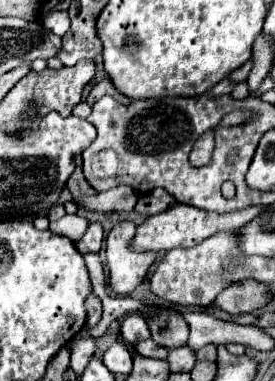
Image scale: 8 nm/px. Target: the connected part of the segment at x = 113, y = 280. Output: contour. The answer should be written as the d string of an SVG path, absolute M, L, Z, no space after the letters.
M116 223L106 239L106 259L110 269L110 287L118 295L132 293L146 277L156 259L154 251L136 253L130 249L134 237L134 223Z

